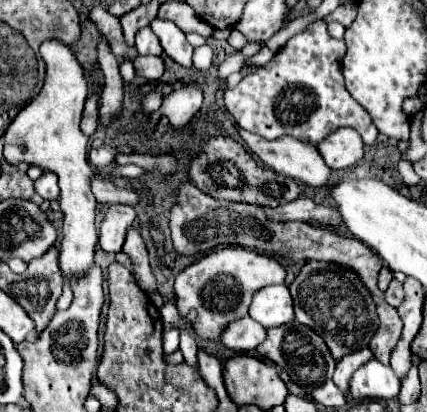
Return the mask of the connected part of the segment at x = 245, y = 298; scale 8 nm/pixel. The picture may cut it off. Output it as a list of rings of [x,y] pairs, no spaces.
[[[224,247],[186,267],[176,277],[174,291],[180,313],[188,315],[190,309],[198,311],[198,317],[192,321],[196,335],[200,339],[220,343],[220,333],[226,329],[226,325],[248,315],[252,295],[262,287],[284,283],[284,279],[286,269],[276,259],[244,247]]]

